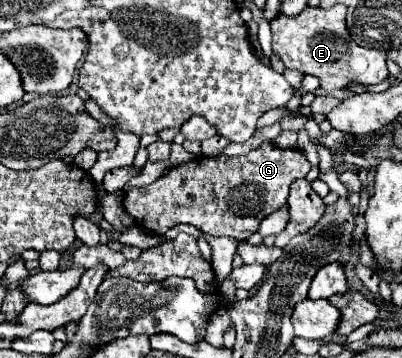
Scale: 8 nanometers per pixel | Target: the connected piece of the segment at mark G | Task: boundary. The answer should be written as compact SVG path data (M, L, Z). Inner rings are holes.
M262 143L258 149L250 151L248 155L238 155L238 157L226 157L220 155L216 159L212 157L198 157L190 163L172 167L166 175L158 177L154 183L146 187L130 187L124 193L124 209L126 213L136 221L138 227L144 227L146 231L152 231L156 235L162 235L164 231L186 223L202 231L204 235L212 237L232 237L236 241L246 241L256 233L256 225L268 213L274 213L280 209L280 205L286 203L288 191L292 181L306 177L310 171L310 163L304 157L300 149L276 149L272 143Z

